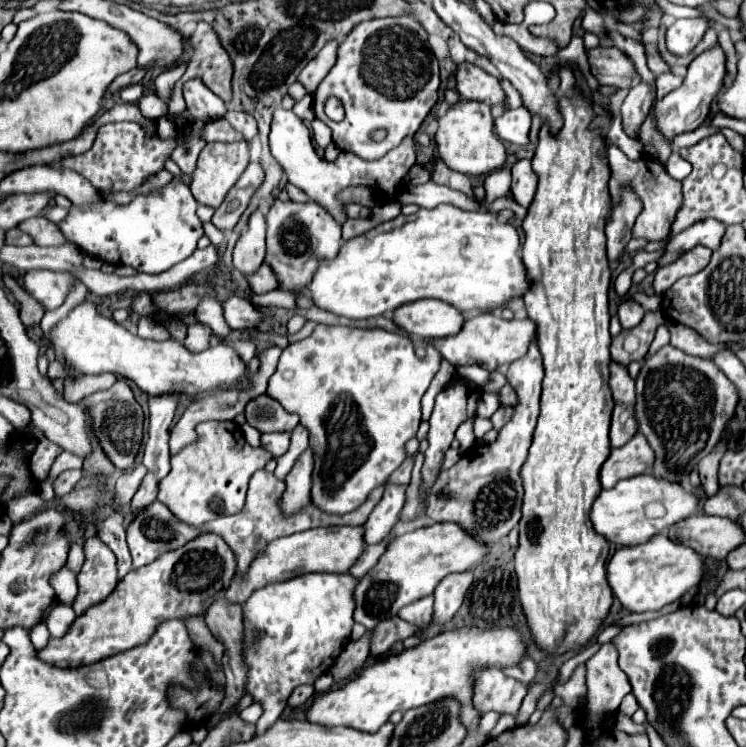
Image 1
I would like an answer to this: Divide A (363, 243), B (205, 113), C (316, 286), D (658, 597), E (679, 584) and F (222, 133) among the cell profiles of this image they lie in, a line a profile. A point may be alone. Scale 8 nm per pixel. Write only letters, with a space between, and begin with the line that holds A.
A C
B
D E
F

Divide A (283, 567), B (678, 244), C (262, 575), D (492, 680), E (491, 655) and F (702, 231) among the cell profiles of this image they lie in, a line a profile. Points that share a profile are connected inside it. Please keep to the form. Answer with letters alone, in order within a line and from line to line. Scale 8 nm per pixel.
A C
B F
D
E

